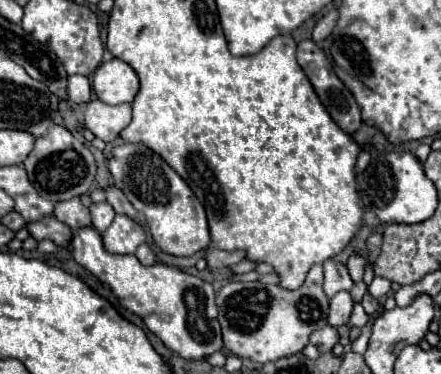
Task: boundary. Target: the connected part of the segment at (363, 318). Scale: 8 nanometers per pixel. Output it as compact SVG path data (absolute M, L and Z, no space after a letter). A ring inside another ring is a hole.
M355 303L352 311L352 317L348 321L348 329L354 327L362 328L369 320L369 315L366 314L360 303Z

